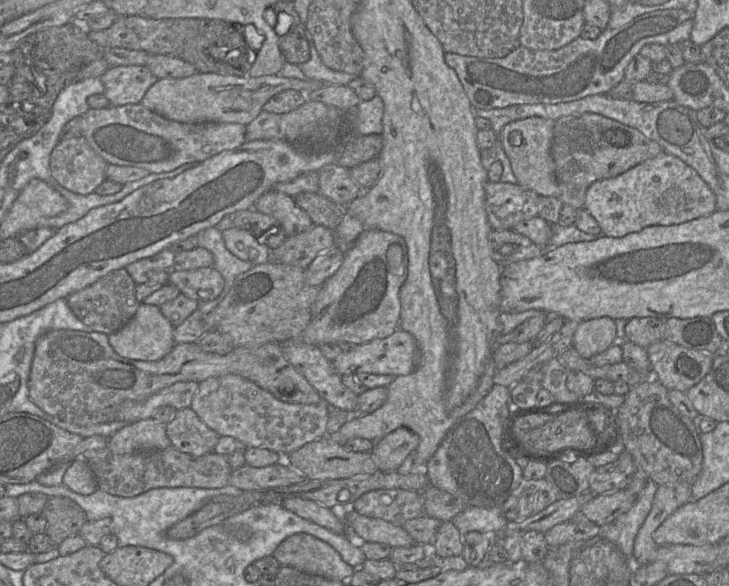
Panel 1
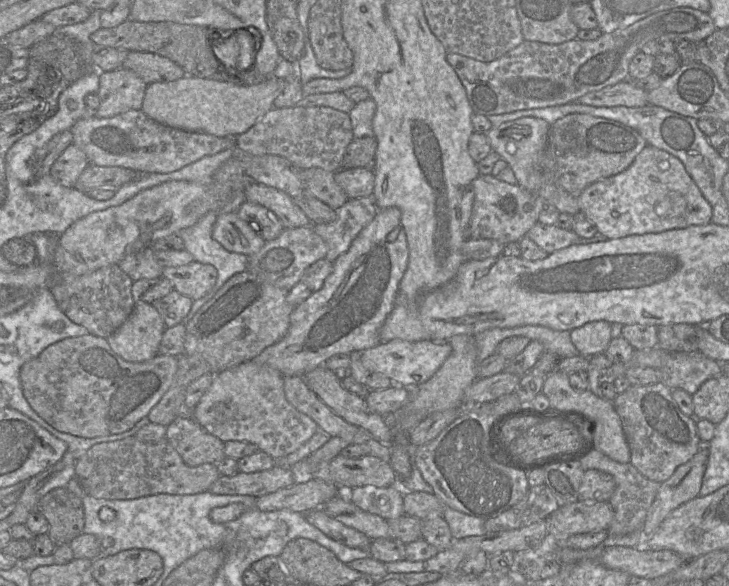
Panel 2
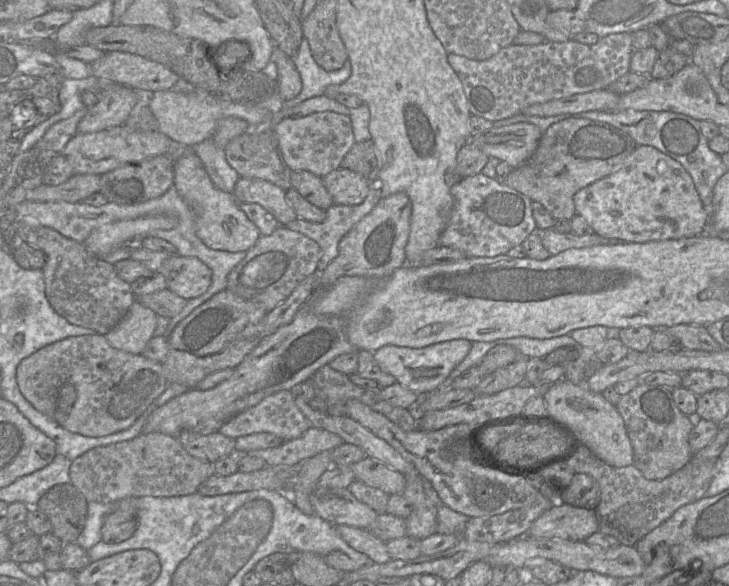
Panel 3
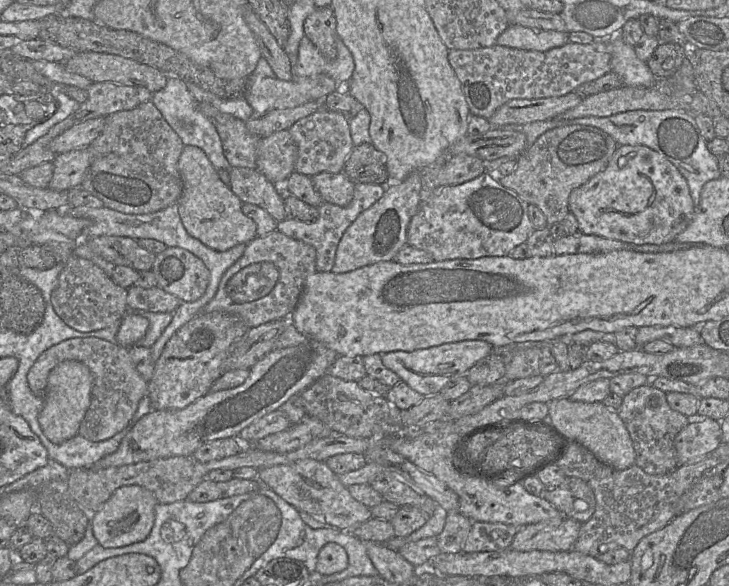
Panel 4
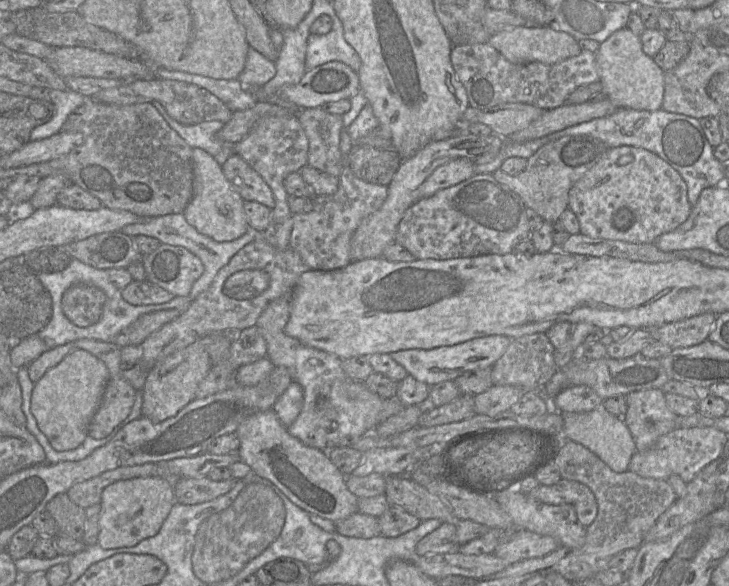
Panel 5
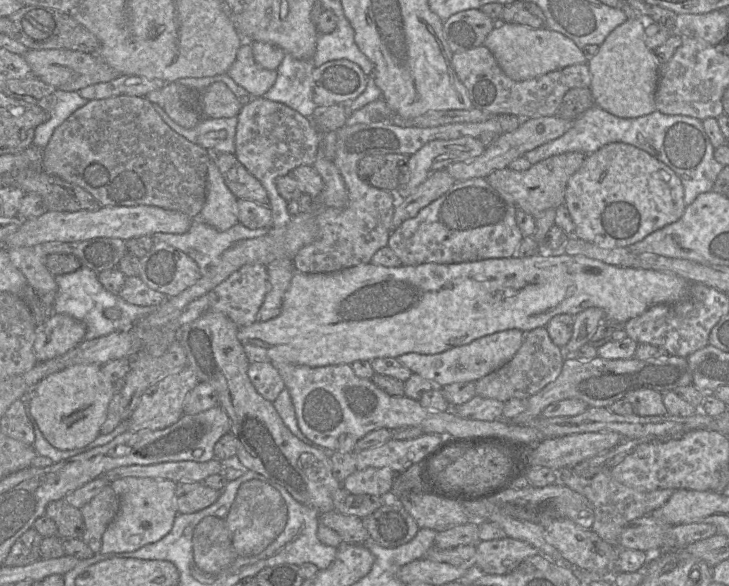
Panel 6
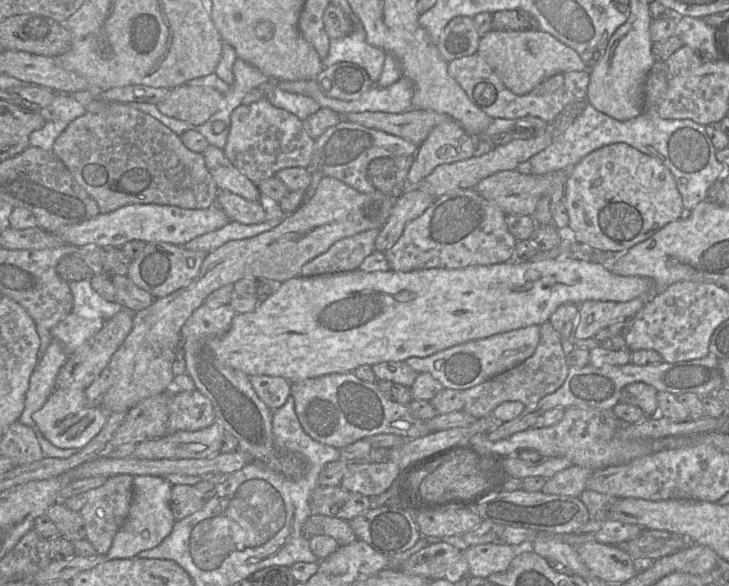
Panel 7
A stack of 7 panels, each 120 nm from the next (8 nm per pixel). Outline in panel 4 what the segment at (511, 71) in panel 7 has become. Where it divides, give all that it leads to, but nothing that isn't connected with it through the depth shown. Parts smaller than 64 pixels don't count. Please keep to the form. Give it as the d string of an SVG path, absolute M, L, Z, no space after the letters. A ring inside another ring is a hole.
M509 25L496 40L496 45L514 49L545 52L569 42L569 33L554 30L535 30Z

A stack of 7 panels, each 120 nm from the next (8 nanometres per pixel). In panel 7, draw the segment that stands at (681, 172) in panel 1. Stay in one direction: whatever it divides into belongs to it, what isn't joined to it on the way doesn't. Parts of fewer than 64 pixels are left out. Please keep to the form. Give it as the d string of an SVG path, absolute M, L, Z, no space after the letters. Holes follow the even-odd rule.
M621 142L591 152L571 168L564 201L569 216L569 238L601 251L625 253L666 224L684 216L682 196L671 171L657 159Z

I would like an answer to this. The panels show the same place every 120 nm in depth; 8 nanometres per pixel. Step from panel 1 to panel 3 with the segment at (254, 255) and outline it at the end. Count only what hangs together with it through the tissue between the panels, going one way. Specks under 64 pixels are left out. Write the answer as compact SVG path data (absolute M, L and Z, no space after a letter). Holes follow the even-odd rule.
M192 150L175 161L174 186L183 200L195 208L196 234L209 248L247 252L261 236L258 227L240 209L233 193L222 191L213 184L201 159Z

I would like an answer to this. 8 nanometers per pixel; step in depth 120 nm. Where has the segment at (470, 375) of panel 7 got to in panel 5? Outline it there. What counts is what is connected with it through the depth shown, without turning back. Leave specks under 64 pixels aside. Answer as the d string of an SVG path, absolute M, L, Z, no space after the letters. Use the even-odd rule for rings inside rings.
M502 335L475 338L453 346L442 346L431 350L408 349L389 354L403 366L408 375L432 387L444 381L454 381L465 372L492 366L502 357L512 339Z

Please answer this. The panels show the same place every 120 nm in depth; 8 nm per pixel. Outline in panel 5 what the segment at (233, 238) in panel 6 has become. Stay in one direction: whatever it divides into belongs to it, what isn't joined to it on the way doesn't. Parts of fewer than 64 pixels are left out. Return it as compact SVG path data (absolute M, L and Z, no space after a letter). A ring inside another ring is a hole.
M183 213L146 218L141 222L124 226L120 232L131 237L136 237L138 235L150 236L158 239L163 244L182 246L201 260L204 265L204 272L194 283L192 290L188 295L190 299L189 303L192 303L202 292L209 288L219 270L227 265L234 255L236 255L244 246L259 237L258 233L249 229L245 234L233 241L217 242L210 237L199 233L194 227L189 225Z

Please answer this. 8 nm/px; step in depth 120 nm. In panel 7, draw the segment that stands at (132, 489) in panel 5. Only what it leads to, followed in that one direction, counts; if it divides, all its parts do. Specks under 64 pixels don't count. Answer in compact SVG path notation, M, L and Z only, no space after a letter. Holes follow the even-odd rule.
M134 476L133 500L129 514L123 526L113 538L106 555L107 559L124 559L135 557L144 550L158 546L173 530L175 519L170 508L172 484L164 477Z

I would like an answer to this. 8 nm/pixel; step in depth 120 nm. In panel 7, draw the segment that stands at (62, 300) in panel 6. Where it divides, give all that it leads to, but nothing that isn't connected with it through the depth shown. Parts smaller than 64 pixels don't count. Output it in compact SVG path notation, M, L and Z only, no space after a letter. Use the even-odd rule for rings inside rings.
M90 280L68 282L73 295L72 313L85 319L109 320L124 309L122 305L103 299L91 286Z

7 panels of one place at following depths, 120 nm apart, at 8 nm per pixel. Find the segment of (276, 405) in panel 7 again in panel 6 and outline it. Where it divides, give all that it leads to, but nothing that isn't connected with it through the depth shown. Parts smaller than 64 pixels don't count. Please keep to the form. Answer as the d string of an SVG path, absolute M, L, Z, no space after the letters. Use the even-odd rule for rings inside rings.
M267 360L251 361L247 375L256 391L272 403L286 387L278 370Z

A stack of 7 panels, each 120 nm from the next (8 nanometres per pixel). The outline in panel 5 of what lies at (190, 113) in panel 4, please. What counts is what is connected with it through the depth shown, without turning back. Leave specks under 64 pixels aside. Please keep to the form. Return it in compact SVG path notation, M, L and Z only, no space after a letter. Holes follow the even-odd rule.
M158 101L151 104L165 119L167 124L176 131L191 148L201 148L213 156L222 166L234 154L233 143L223 143L218 137L218 131L225 125L220 121L207 121L196 125L183 125L174 120Z

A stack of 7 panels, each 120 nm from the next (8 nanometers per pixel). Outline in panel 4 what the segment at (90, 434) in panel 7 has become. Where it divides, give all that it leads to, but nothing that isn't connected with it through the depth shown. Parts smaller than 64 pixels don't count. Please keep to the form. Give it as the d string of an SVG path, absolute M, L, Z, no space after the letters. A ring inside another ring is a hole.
M66 360L51 370L43 395L43 407L38 415L41 429L51 442L60 444L78 434L90 405L92 384L92 374L82 362Z

